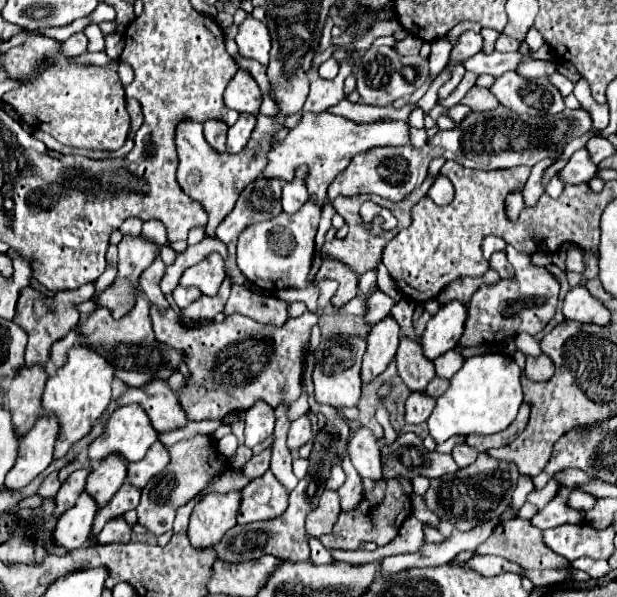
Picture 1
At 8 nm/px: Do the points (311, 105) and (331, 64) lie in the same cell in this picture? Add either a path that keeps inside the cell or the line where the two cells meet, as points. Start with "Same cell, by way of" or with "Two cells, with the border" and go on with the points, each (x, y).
Two cells, with the border (318, 76), (320, 78), (323, 78), (323, 80), (332, 80), (332, 78), (335, 78), (338, 75), (338, 72), (340, 71), (340, 63)

